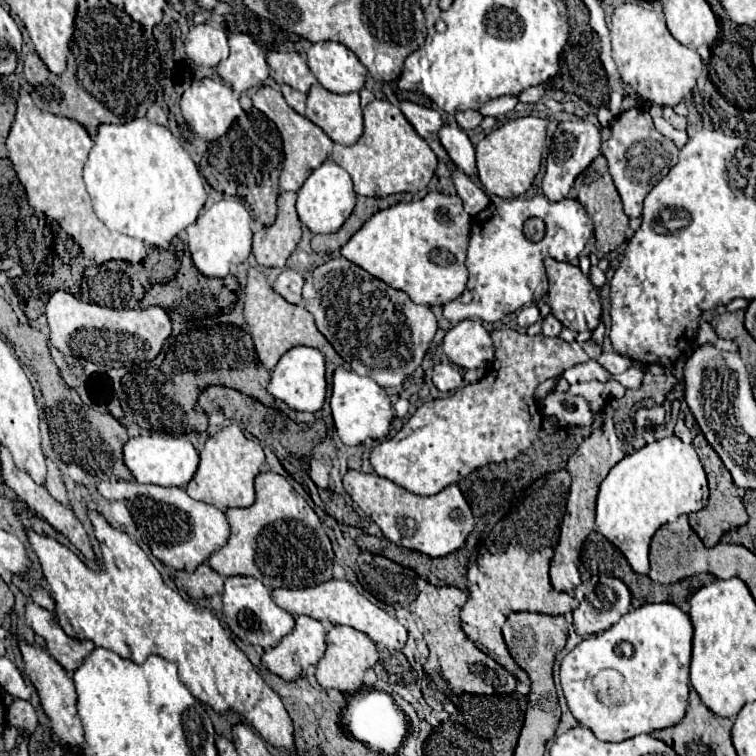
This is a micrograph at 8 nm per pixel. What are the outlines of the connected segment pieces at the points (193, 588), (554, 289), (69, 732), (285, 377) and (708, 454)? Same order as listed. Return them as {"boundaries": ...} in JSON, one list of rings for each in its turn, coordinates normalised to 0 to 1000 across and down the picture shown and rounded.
{"boundaries":[[[[275,745],[265,747],[257,758],[238,755],[233,763],[235,779],[249,787],[249,792],[267,792],[294,784],[294,763],[278,753]]],[[[722,343],[722,358],[725,358],[725,403],[730,406],[730,417],[751,435],[757,438],[786,438],[794,427],[794,393],[788,380],[780,374],[780,369],[767,358],[767,353],[759,353],[754,348],[741,348],[733,343]]],[[[26,848],[24,856],[32,872],[32,890],[48,909],[56,938],[66,948],[69,970],[77,975],[79,983],[90,985],[98,996],[106,996],[111,988],[111,970],[108,970],[108,956],[103,954],[103,943],[101,943],[101,917],[98,917],[98,901],[93,901],[93,890],[61,858],[53,858],[34,848]]],[[[389,459],[373,470],[368,483],[360,488],[360,501],[354,517],[373,528],[384,541],[418,546],[426,541],[431,528],[431,483],[429,470],[413,459]]],[[[907,546],[907,560],[910,560],[910,565],[913,565],[915,573],[918,573],[918,594],[921,594],[923,602],[926,602],[926,610],[929,610],[929,615],[931,615],[931,623],[934,623],[937,639],[939,639],[939,663],[937,663],[937,668],[934,668],[929,676],[913,681],[913,697],[915,697],[915,700],[921,702],[921,708],[931,716],[934,724],[944,724],[944,721],[952,716],[952,710],[955,710],[963,700],[987,694],[989,679],[987,679],[987,673],[984,673],[984,668],[981,668],[981,660],[979,660],[976,652],[974,652],[974,642],[968,639],[966,623],[958,618],[955,607],[952,607],[950,599],[942,594],[942,589],[934,583],[934,578],[931,578],[931,573],[926,570],[923,560],[918,557],[918,552],[910,549],[910,546]]]]}

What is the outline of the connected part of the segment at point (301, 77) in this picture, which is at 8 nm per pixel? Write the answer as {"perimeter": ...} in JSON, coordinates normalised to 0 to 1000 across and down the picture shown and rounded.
{"perimeter":[[[354,67],[357,99],[370,112],[384,112],[397,123],[407,123],[407,118],[418,110],[418,102],[407,91],[405,81],[394,70],[370,70]]]}

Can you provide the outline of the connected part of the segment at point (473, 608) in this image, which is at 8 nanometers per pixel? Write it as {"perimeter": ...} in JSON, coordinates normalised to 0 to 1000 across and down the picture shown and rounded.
{"perimeter":[[[751,623],[725,626],[712,636],[706,636],[696,647],[693,660],[680,673],[680,679],[669,681],[656,692],[651,705],[643,710],[638,726],[632,729],[630,745],[619,750],[622,790],[614,800],[614,808],[608,811],[614,837],[619,840],[619,845],[624,845],[632,853],[632,858],[653,869],[653,874],[659,874],[693,906],[701,906],[701,898],[696,888],[680,877],[667,853],[664,827],[669,816],[685,808],[746,813],[765,803],[765,795],[751,784],[735,782],[728,774],[725,763],[728,739],[733,734],[741,710],[743,684],[749,679],[751,647],[754,647]]]}

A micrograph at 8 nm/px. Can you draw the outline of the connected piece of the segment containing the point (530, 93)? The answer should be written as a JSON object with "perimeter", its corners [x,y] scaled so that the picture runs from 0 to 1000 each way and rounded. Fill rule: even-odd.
{"perimeter":[[[712,112],[712,115],[693,118],[685,128],[688,128],[688,134],[690,134],[690,136],[709,136],[709,134],[714,134],[714,131],[720,128],[720,115],[717,115],[717,112]]]}

